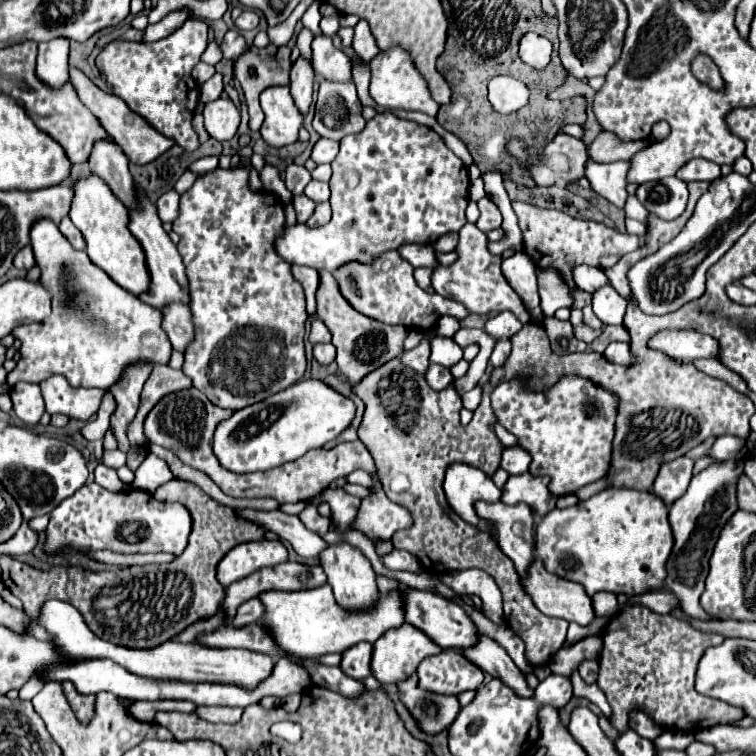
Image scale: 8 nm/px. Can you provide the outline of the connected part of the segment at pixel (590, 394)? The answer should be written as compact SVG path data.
M572 374L560 376L554 386L536 392L528 388L526 376L516 376L494 388L492 408L498 422L512 432L518 444L532 456L530 472L552 478L552 494L572 494L608 474L618 410L616 396L612 396L610 390Z

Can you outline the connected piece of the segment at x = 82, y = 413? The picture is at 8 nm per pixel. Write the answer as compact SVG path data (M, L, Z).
M58 374L40 382L40 388L42 388L42 396L46 402L48 414L66 414L76 420L88 420L90 414L96 414L102 398L106 394L106 390L100 390L100 388L74 388L68 384L68 380L64 376L58 376Z

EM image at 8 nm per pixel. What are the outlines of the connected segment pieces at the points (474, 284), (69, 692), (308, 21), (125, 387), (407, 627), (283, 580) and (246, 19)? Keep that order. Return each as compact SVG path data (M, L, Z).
M466 224L460 230L460 242L458 242L458 260L452 266L438 266L432 274L432 286L434 290L444 296L444 298L452 298L458 300L460 304L466 306L468 312L476 312L476 314L488 314L488 312L502 312L502 310L510 310L516 314L516 318L522 324L530 322L530 314L526 312L522 298L512 290L512 286L508 284L508 280L502 276L500 270L500 256L492 256L486 248L488 238L482 230L476 228L476 224Z
M64 682L62 689L64 694L66 694L66 698L68 698L68 702L70 702L70 706L74 708L77 718L83 721L84 724L89 722L94 715L95 695L82 696L82 694L72 686L72 682Z
M314 2L306 12L304 12L304 16L302 16L302 24L304 24L304 28L308 28L310 32L312 32L312 36L316 38L316 34L322 34L322 30L320 30L320 26L318 26L318 22L320 22L320 12L318 12L318 4Z
M150 364L130 366L124 372L124 376L110 388L110 392L114 394L114 398L118 402L118 408L110 418L110 428L112 428L114 436L116 436L118 448L122 452L126 452L130 448L130 440L128 440L126 432L128 432L130 422L136 416L138 402L140 402L140 392L142 392L142 386L148 380L150 372L152 372Z
M402 624L398 628L392 628L388 632L384 632L376 642L374 642L374 654L372 654L372 676L378 678L380 682L388 684L388 682L402 682L404 678L410 678L418 664L422 662L422 658L430 656L430 654L440 654L444 648L436 646L432 642L432 638L428 638L426 634L422 634L422 630L414 628L412 624Z
M284 562L272 568L262 568L226 588L224 608L228 618L234 616L236 608L254 598L264 590L312 590L326 584L326 574L320 564L306 566L300 562Z
M244 10L240 18L236 18L236 26L240 30L252 30L258 26L258 22L260 22L260 16L254 10Z

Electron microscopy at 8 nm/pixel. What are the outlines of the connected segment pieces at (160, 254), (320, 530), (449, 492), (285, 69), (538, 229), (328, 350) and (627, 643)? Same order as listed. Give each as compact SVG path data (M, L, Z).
M140 194L140 208L130 212L130 226L128 228L138 238L138 242L144 246L144 254L146 254L146 260L148 260L148 270L150 270L150 276L152 276L150 290L140 294L140 300L148 302L154 308L164 308L164 306L168 306L168 302L188 304L190 302L190 298L188 298L188 278L186 278L186 272L184 272L182 258L180 258L176 246L172 244L170 236L164 232L162 222L156 214L156 206L150 204L144 194Z
M308 506L304 512L300 512L300 520L306 524L308 530L312 530L312 532L316 532L320 536L324 536L330 530L330 520L320 516L316 506Z
M450 464L446 470L444 480L444 492L450 508L464 518L468 524L476 526L476 530L484 530L496 540L496 534L492 534L492 526L488 522L480 522L476 518L476 502L498 502L502 498L502 490L496 488L496 484L478 468L468 464Z
M250 46L250 50L246 54L242 54L236 62L234 62L234 74L242 86L246 104L248 104L248 112L250 112L250 130L258 132L262 126L262 108L258 102L258 96L264 88L268 86L282 86L290 82L290 68L292 68L292 60L290 60L290 48L288 46L266 46L266 48L256 48Z
M512 202L514 212L518 216L518 226L522 230L522 246L524 252L534 260L534 264L542 270L554 270L562 276L572 292L576 292L576 284L572 282L572 270L580 264L596 266L602 270L612 268L624 254L640 248L640 238L632 234L622 234L614 228L608 228L600 222L578 220L560 210L544 210L526 202Z
M316 344L314 346L314 358L320 364L328 366L328 364L332 364L336 360L336 348L332 344Z
M626 606L624 612L612 616L602 636L604 650L598 686L608 696L612 708L610 722L619 732L630 730L632 710L642 710L664 730L682 732L696 732L744 718L742 708L702 696L694 688L700 656L708 646L724 642L724 636L694 630L670 614L656 614L644 606Z

